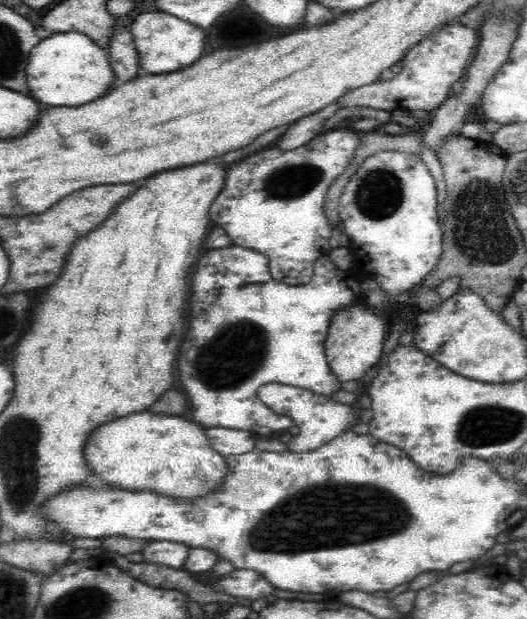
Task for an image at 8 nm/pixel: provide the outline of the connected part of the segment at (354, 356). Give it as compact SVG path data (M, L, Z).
M355 304L337 310L335 316L331 318L324 348L327 364L339 382L359 381L359 378L363 378L382 357L390 324L376 314L377 311L371 310L368 306Z

